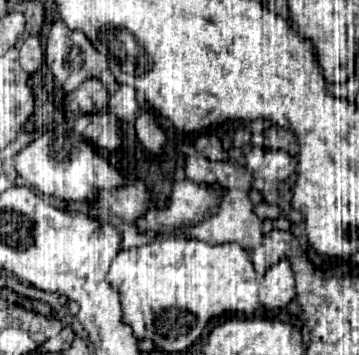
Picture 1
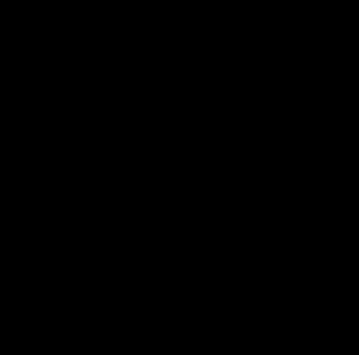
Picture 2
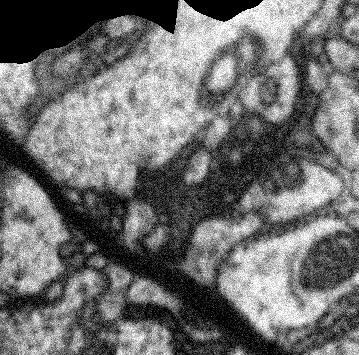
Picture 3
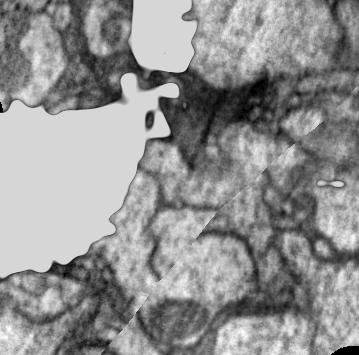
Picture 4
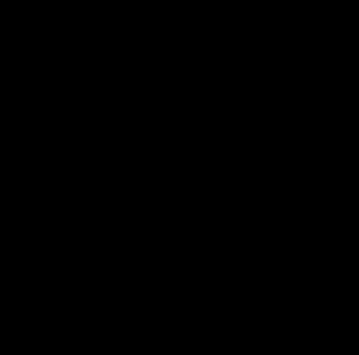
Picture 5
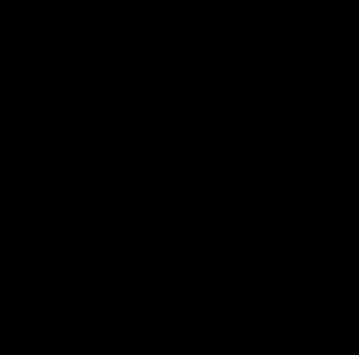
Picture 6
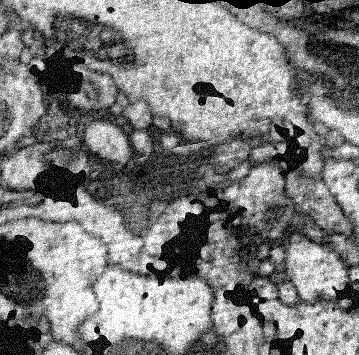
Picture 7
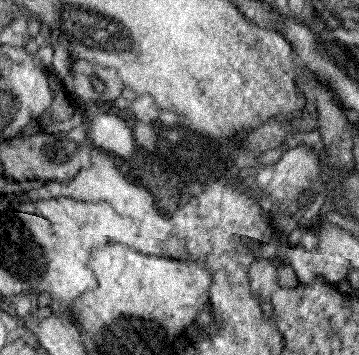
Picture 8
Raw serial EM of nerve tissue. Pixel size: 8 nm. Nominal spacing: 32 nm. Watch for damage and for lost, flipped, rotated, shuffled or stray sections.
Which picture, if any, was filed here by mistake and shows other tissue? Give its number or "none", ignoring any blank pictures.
none

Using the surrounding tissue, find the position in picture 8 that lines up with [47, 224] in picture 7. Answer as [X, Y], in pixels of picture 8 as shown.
[78, 204]

